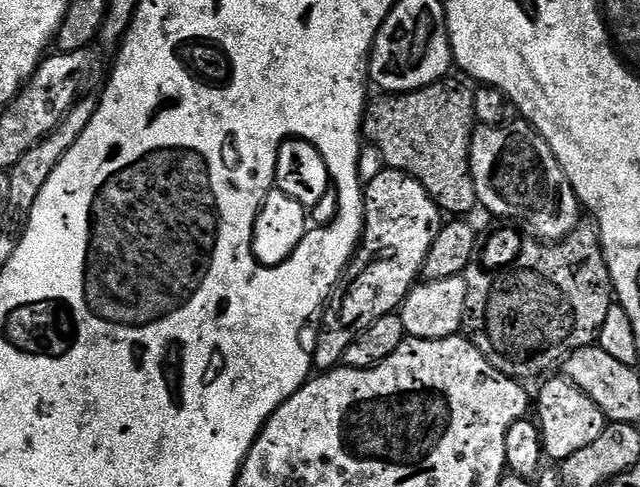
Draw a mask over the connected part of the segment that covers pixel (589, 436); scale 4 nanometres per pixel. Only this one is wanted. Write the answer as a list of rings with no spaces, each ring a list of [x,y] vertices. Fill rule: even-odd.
[[[557,377],[549,378],[544,388],[540,391],[540,396],[535,396],[534,411],[540,414],[538,426],[540,429],[540,441],[543,444],[543,454],[548,459],[559,461],[570,457],[570,453],[578,453],[578,449],[586,449],[586,445],[594,445],[594,441],[605,429],[606,420],[602,409],[578,389],[570,380]]]

